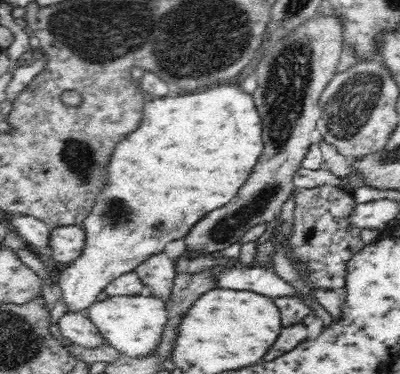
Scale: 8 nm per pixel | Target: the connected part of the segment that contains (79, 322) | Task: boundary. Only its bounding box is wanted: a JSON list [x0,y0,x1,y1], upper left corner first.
[56,311,106,349]

